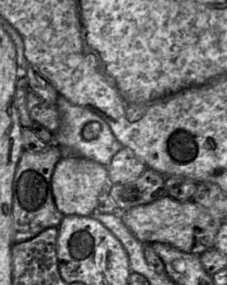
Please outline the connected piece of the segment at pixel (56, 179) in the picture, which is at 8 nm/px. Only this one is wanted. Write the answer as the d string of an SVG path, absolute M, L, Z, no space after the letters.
M81 156L61 157L51 179L52 193L59 211L65 215L91 216L96 212L100 194L108 191L107 167Z

